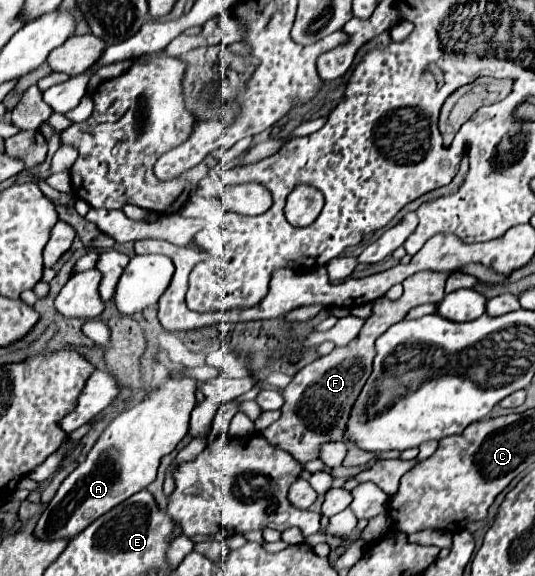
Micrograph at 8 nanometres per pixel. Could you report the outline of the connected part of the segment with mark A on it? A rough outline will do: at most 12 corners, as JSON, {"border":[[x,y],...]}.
{"border":[[166,380],[102,432],[42,512],[72,540],[144,490],[188,432],[196,380]]}

